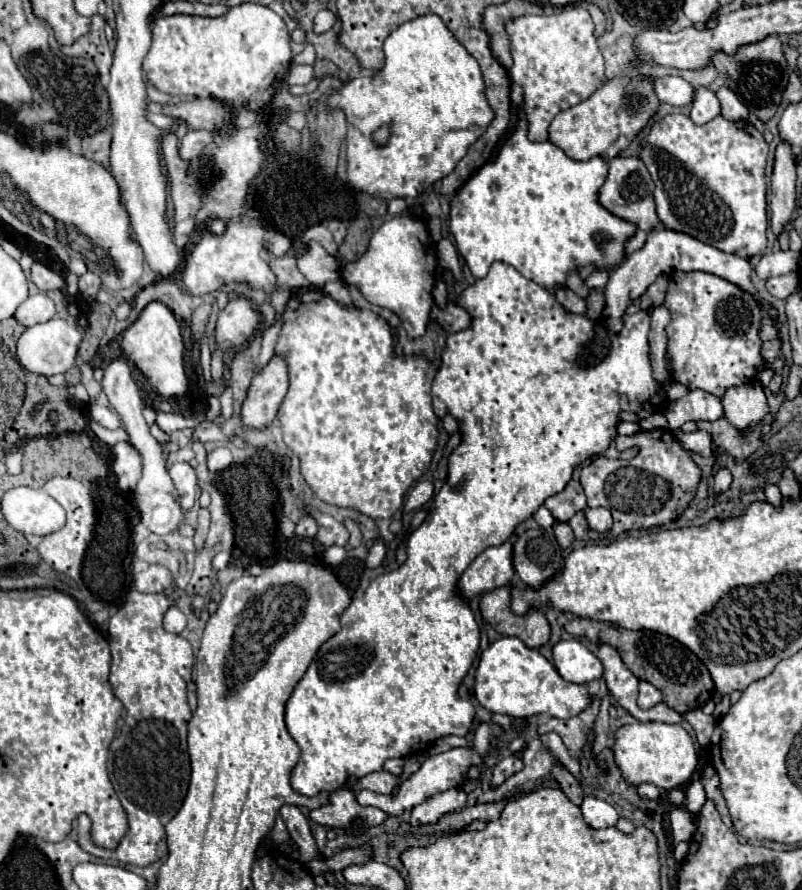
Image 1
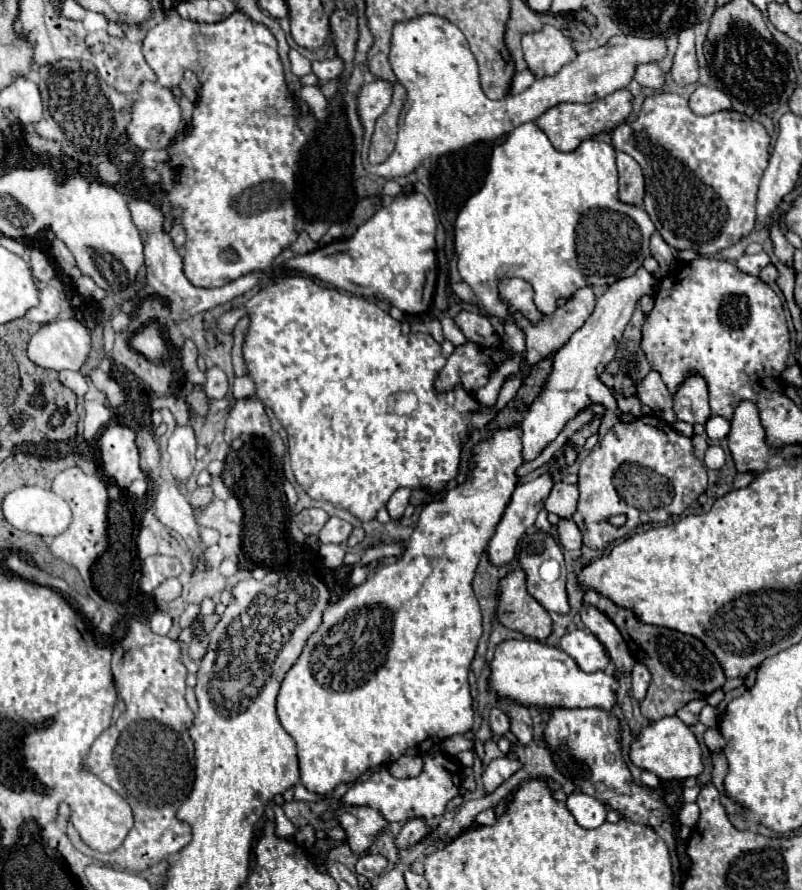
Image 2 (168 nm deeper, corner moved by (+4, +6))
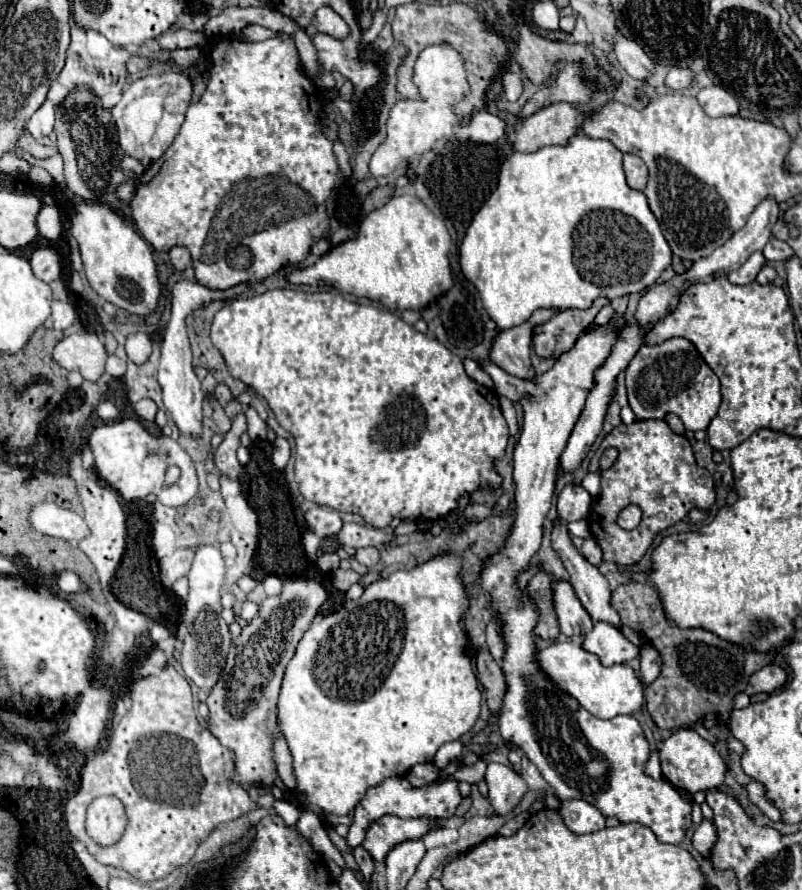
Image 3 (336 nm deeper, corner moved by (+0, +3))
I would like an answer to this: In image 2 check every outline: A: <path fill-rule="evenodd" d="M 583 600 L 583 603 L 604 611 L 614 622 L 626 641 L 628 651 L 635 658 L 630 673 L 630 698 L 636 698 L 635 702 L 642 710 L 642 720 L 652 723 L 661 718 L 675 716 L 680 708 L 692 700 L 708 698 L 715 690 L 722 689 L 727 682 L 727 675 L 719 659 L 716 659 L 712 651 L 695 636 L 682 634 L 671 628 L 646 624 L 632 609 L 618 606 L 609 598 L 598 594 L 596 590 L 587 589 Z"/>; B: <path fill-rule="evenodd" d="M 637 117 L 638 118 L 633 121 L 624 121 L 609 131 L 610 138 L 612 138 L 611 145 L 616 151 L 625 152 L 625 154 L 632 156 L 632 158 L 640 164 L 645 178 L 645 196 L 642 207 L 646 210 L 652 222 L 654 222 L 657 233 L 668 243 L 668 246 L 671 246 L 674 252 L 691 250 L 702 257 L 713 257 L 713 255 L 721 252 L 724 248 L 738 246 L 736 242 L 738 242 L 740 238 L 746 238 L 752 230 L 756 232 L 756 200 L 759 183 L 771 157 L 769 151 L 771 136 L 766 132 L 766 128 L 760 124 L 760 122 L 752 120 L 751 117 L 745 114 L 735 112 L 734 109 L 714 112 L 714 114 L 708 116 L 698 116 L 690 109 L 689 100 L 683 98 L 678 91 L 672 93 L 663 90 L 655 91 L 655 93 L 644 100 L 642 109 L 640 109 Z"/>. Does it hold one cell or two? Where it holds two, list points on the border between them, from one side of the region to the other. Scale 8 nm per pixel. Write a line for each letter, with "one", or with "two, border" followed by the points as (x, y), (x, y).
A: two, border (635, 661), (641, 661), (650, 673), (650, 680), (645, 695), (636, 702)
B: one

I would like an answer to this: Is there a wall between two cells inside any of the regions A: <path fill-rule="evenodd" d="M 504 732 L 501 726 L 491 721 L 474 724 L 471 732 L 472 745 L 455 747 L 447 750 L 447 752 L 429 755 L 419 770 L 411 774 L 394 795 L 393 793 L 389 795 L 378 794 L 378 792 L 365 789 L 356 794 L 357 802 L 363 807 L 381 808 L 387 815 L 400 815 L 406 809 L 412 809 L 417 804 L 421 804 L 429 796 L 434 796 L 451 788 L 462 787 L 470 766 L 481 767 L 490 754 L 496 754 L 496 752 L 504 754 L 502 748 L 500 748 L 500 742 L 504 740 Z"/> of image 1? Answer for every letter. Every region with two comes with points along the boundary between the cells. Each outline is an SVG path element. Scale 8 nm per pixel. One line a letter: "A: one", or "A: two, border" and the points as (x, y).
A: one

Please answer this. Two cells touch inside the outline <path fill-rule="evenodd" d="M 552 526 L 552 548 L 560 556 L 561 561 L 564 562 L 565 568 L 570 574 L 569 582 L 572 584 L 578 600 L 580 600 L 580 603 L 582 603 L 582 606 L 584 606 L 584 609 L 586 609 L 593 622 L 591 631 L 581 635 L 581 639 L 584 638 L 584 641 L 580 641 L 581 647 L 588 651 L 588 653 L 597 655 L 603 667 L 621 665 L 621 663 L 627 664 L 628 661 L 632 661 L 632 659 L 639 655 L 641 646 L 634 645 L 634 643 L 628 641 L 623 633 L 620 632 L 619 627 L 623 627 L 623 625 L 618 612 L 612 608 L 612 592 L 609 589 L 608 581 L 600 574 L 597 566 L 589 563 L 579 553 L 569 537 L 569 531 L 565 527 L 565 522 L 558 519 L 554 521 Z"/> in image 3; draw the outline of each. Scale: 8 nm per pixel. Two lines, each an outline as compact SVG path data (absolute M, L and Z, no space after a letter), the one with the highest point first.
M558 519L554 521L552 526L552 548L556 551L557 555L560 556L561 561L564 562L565 568L570 574L569 582L572 584L572 588L578 600L580 600L580 603L582 603L582 606L584 606L584 609L586 609L588 615L590 615L593 624L604 622L608 623L608 625L612 625L612 627L623 627L618 612L612 608L612 592L609 589L606 578L600 574L597 566L589 563L588 560L579 553L569 537L569 531L567 531L565 527L565 522Z
M608 623L593 624L590 632L581 635L580 644L588 653L597 655L603 667L621 665L632 661L641 652L641 646L634 645L624 637L620 628Z

